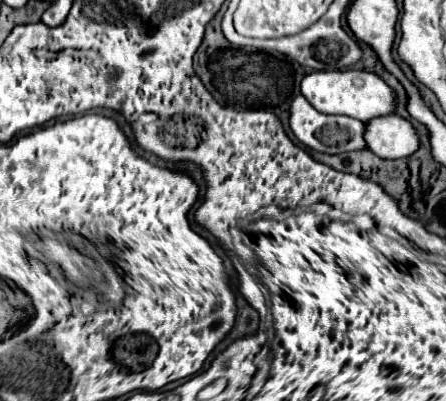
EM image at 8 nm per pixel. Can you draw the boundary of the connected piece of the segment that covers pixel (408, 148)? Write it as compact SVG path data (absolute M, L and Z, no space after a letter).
M397 114L367 122L365 140L367 148L385 160L409 158L421 146L417 128Z

